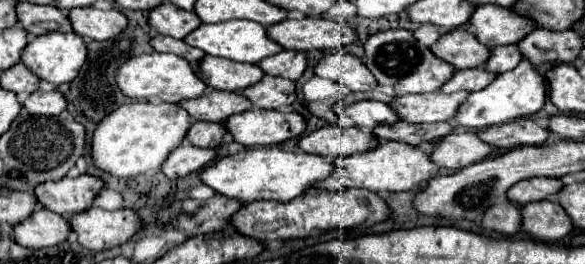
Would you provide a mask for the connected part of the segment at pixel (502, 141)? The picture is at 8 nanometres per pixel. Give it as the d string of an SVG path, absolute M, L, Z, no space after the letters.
M519 119L519 121L487 127L485 131L479 131L477 135L483 143L501 151L515 149L519 145L541 145L549 137L547 129L539 127L531 119Z

